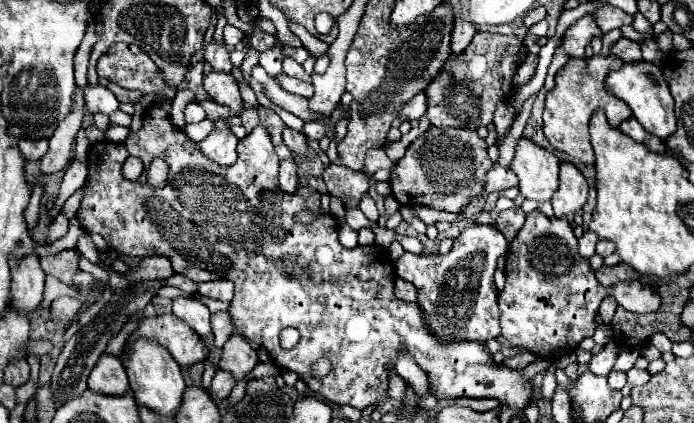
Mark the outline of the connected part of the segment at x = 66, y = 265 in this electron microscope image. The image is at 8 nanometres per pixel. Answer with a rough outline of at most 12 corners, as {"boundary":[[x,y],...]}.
{"boundary":[[76,248],[40,258],[48,276],[80,288],[72,278],[80,272],[80,252]]}

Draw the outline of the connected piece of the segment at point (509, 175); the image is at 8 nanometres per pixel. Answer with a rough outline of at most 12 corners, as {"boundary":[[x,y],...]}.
{"boundary":[[498,162],[486,172],[486,192],[518,186],[510,166]]}

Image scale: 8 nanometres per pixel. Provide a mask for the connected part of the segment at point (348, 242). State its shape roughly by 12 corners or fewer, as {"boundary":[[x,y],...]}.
{"boundary":[[348,224],[338,230],[340,244],[346,248],[358,246],[358,232]]}

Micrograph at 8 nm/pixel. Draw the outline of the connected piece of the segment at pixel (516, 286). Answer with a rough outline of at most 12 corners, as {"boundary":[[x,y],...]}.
{"boundary":[[534,210],[508,248],[502,336],[560,360],[606,296],[654,312],[638,280],[604,288],[566,218]]}

